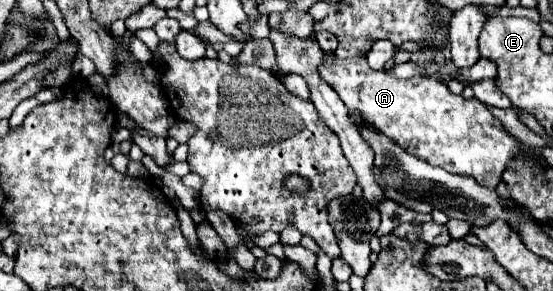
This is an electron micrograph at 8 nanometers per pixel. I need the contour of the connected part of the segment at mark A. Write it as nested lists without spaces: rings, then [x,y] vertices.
[[[349,57],[349,59],[333,59],[323,61],[319,65],[319,77],[331,85],[349,111],[357,113],[359,123],[373,127],[375,131],[389,137],[393,143],[403,147],[407,153],[415,155],[417,159],[427,161],[429,165],[443,167],[455,175],[469,175],[479,185],[495,189],[499,185],[503,167],[511,157],[515,157],[523,149],[531,149],[523,145],[519,139],[509,135],[501,123],[491,115],[491,111],[477,99],[463,99],[461,95],[453,95],[443,81],[435,77],[413,77],[413,79],[397,79],[387,71],[373,71],[365,57]]]

